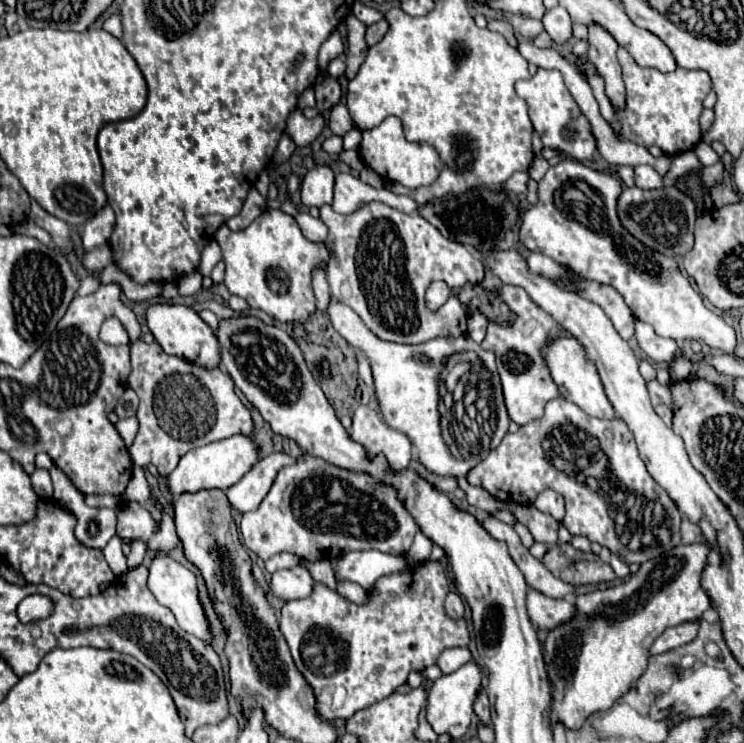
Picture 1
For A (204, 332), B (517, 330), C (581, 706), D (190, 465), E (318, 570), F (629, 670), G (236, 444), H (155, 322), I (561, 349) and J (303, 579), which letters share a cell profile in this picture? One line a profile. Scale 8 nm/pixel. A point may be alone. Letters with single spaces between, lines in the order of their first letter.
A H
B
C F
D G
E
I
J

